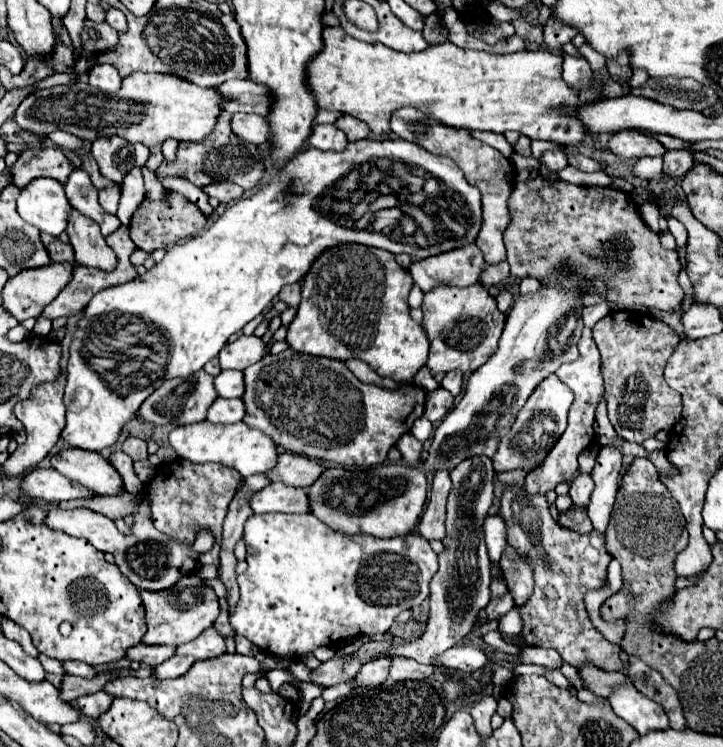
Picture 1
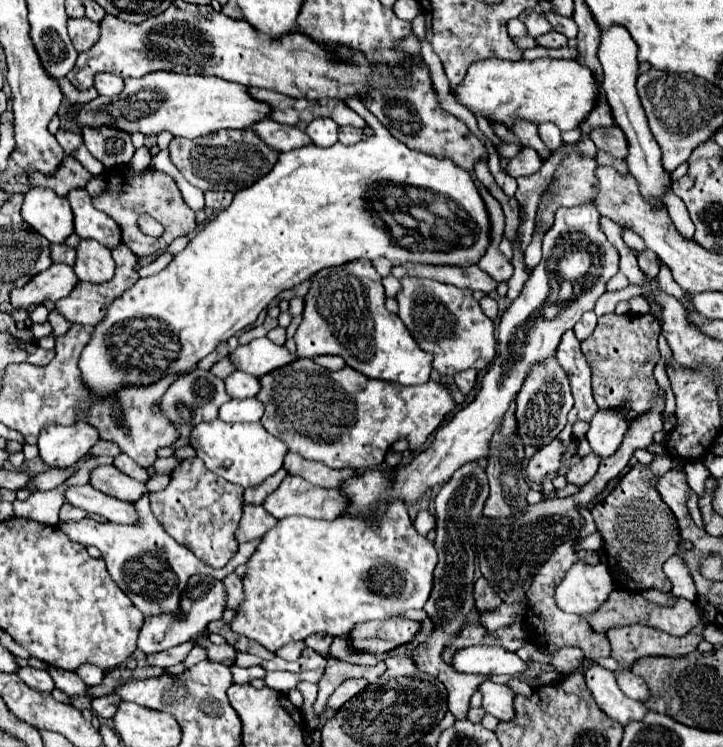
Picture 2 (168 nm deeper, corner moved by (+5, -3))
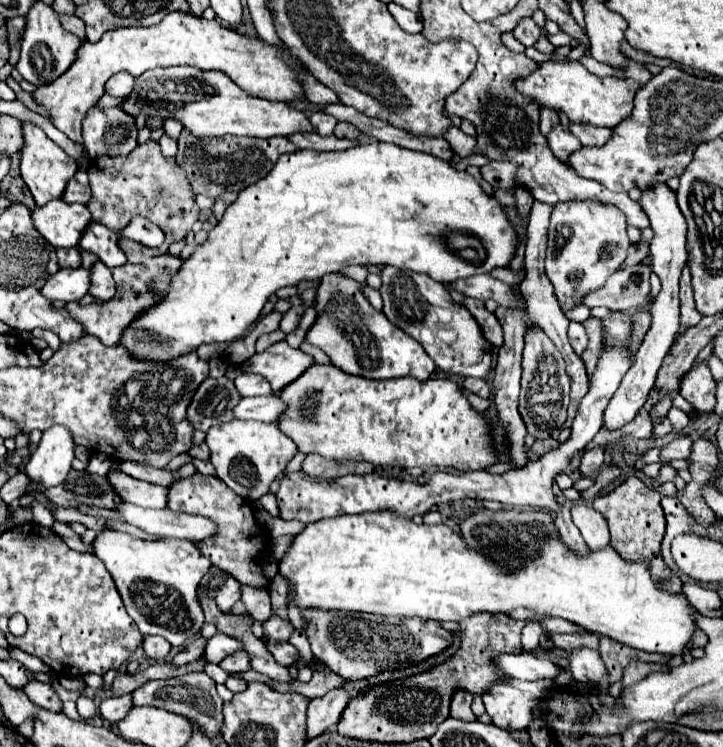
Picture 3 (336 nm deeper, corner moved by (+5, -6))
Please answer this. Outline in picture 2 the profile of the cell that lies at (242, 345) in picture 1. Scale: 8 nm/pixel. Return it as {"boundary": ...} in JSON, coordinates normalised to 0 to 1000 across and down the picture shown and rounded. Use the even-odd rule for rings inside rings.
{"boundary":[[[361,451],[361,454],[350,454],[342,462],[331,462],[320,473],[320,481],[331,497],[361,505],[386,491],[394,491],[397,486],[405,486],[411,481],[411,475],[400,473],[400,467],[394,462],[386,465],[378,456],[372,456],[369,451]]]}

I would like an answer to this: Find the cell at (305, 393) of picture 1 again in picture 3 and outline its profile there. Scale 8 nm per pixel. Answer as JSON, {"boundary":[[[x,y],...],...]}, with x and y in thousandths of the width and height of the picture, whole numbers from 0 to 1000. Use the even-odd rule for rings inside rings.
{"boundary":[[[433,487],[430,493],[425,493],[411,509],[405,509],[402,514],[397,514],[391,522],[383,525],[383,530],[397,538],[397,546],[394,552],[383,560],[383,570],[386,576],[400,584],[414,605],[419,608],[441,608],[452,616],[461,616],[461,618],[510,618],[516,624],[555,624],[555,627],[568,627],[568,624],[629,624],[635,629],[668,629],[674,624],[679,624],[685,618],[685,602],[682,602],[682,594],[679,594],[679,586],[676,586],[676,570],[674,570],[674,562],[657,552],[651,546],[651,541],[646,538],[646,533],[638,527],[635,517],[621,509],[621,506],[593,506],[588,511],[580,511],[580,509],[571,509],[571,506],[552,506],[552,509],[505,509],[499,503],[485,503],[463,490],[441,490],[441,487]]]}

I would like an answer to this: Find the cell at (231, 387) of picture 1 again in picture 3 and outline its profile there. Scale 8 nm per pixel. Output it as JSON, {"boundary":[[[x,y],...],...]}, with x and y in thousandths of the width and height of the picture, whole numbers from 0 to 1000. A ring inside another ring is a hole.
{"boundary":[[[333,498],[328,506],[325,506],[325,517],[331,522],[331,527],[339,533],[339,530],[369,530],[369,527],[378,527],[372,511],[358,503],[358,501],[342,501],[342,498]]]}

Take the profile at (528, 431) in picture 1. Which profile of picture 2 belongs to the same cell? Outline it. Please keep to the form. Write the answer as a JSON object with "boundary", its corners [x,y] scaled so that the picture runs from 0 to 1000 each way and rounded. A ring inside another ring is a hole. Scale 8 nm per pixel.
{"boundary":[[[770,478],[754,481],[751,486],[740,486],[734,497],[729,499],[729,510],[723,510],[723,518],[715,529],[715,566],[718,566],[718,585],[726,596],[757,596],[762,593],[781,572],[784,553],[793,545],[790,518],[784,499],[779,491],[773,491]]]}

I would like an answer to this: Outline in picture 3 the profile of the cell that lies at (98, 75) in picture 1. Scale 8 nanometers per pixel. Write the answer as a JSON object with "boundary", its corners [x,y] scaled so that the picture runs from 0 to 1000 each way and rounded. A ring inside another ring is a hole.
{"boundary":[[[165,96],[154,102],[145,112],[145,123],[162,131],[173,131],[176,126],[181,126],[181,120],[184,120],[184,102],[176,96]]]}

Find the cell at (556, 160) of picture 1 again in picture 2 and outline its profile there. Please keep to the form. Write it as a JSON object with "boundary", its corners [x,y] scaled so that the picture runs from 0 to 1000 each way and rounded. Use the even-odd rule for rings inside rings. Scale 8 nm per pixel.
{"boundary":[[[723,197],[712,210],[704,213],[701,224],[696,226],[704,237],[723,237],[723,234],[737,234],[740,229],[746,229],[748,224],[748,213],[746,207],[734,199],[734,197]]]}

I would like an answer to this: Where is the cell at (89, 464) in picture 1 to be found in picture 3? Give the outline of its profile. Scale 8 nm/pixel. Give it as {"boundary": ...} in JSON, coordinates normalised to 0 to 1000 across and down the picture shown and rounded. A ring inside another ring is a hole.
{"boundary":[[[151,632],[148,643],[170,672],[181,672],[195,680],[228,680],[228,672],[231,672],[228,651],[187,643],[170,632]]]}

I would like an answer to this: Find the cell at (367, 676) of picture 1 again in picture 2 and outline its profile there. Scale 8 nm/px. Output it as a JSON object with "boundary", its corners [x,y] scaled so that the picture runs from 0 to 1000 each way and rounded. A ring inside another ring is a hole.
{"boundary":[[[483,909],[477,914],[472,914],[461,930],[452,936],[450,941],[450,952],[469,952],[485,933],[491,933],[499,922],[505,922],[510,914],[505,909]]]}

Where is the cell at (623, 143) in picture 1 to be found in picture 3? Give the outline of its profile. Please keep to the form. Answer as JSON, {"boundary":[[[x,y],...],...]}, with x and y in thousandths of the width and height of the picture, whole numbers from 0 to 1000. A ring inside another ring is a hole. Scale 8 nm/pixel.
{"boundary":[[[790,166],[790,177],[804,187],[806,195],[837,195],[848,182],[845,171],[823,171],[812,166]]]}

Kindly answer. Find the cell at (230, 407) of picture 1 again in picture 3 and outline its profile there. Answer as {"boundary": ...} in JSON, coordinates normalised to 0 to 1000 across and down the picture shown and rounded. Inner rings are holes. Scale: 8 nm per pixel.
{"boundary":[[[375,527],[375,530],[355,530],[355,533],[333,533],[333,538],[322,546],[322,557],[331,562],[380,565],[391,549],[394,549],[391,535]]]}

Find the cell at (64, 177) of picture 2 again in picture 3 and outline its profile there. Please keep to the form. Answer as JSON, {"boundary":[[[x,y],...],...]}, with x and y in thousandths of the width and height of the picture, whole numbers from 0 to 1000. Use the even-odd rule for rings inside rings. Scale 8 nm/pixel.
{"boundary":[[[104,238],[95,241],[95,246],[84,262],[84,268],[90,268],[90,270],[112,270],[112,273],[118,273],[120,265],[126,265],[123,249],[112,249]]]}

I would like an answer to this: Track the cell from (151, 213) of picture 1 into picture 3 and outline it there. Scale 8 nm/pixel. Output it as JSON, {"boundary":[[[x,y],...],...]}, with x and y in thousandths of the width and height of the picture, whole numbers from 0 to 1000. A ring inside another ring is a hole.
{"boundary":[[[212,187],[189,195],[178,209],[129,214],[120,233],[126,249],[126,268],[120,270],[120,278],[129,295],[142,297],[148,305],[167,308],[187,286],[195,286],[220,300],[228,311],[228,324],[220,332],[203,332],[192,324],[167,321],[167,332],[181,353],[195,353],[212,343],[228,340],[239,324],[250,324],[259,311],[264,311],[264,303],[275,292],[275,278],[267,270],[270,260],[259,244],[259,236],[239,212],[225,212],[220,193]]]}

